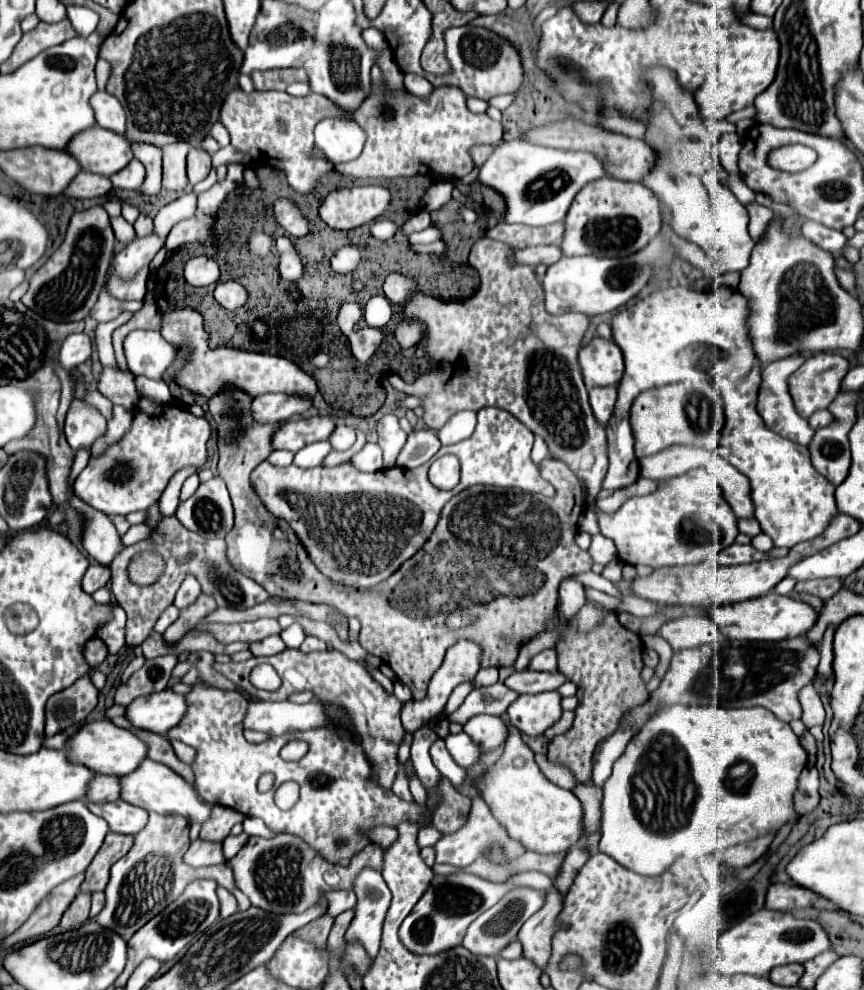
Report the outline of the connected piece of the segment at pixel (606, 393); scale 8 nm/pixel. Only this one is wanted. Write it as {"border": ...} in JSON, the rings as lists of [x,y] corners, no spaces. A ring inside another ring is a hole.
{"border":[[[592,389],[590,391],[590,405],[594,411],[594,417],[602,427],[608,425],[612,419],[612,411],[616,405],[616,389]]]}

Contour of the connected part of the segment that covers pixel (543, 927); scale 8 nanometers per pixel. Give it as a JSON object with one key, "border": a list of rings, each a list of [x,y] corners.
{"border":[[[552,889],[544,907],[532,919],[528,919],[518,933],[518,941],[522,943],[522,957],[532,961],[538,969],[544,969],[544,965],[548,963],[550,937],[558,929],[556,917],[560,909],[562,897]]]}

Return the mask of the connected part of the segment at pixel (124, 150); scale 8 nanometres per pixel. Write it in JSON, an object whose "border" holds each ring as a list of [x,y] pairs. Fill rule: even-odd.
{"border":[[[98,125],[78,133],[70,141],[68,151],[72,151],[84,171],[100,173],[106,177],[124,169],[134,159],[130,141],[124,135],[102,129]]]}

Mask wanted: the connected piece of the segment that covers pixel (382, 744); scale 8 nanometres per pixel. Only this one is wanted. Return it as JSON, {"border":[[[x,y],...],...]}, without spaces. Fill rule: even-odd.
{"border":[[[286,649],[286,651],[272,655],[272,657],[252,657],[252,659],[242,661],[242,663],[232,661],[226,665],[216,663],[214,667],[224,677],[228,677],[232,683],[246,689],[248,693],[258,695],[264,701],[286,701],[292,693],[312,689],[320,701],[332,701],[332,703],[344,705],[344,709],[348,709],[348,717],[352,717],[352,723],[356,725],[356,731],[362,737],[364,755],[370,761],[370,767],[374,767],[372,779],[390,791],[390,787],[398,775],[398,769],[400,769],[396,753],[398,753],[398,745],[404,737],[404,729],[400,725],[400,705],[402,703],[394,695],[388,695],[380,687],[380,683],[376,683],[370,677],[370,673],[362,667],[362,663],[348,659],[344,653],[340,653],[336,649],[312,651],[312,653],[302,653],[298,649]],[[260,663],[268,663],[276,669],[276,673],[282,679],[280,689],[262,691],[250,683],[250,679],[248,679],[250,671],[252,671],[252,667],[256,667]]]}

